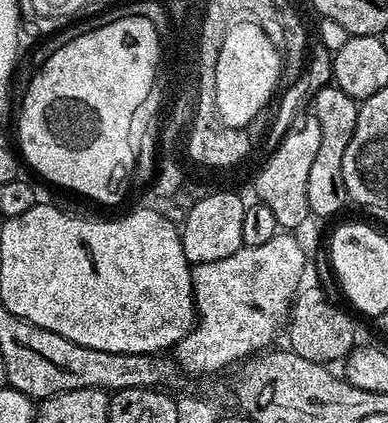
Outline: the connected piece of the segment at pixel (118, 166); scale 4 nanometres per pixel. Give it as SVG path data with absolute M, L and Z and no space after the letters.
M116 18L116 22L108 22L108 26L99 28L87 27L84 34L72 38L72 42L66 43L52 58L48 58L42 65L36 68L35 76L31 78L26 93L22 96L22 109L18 112L18 144L17 151L21 159L38 176L43 176L50 184L58 188L67 188L78 196L87 196L98 204L118 204L126 196L126 191L132 188L130 175L132 164L128 161L128 146L126 145L126 127L128 118L133 114L137 104L145 103L148 96L148 89L152 86L151 71L153 60L153 38L155 36L154 24L148 22L148 18Z

